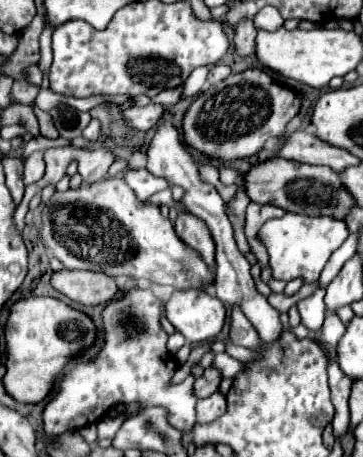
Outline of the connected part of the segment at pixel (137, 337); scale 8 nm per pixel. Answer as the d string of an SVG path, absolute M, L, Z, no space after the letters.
M131 287L129 293L117 295L111 305L107 303L101 311L105 345L91 361L77 363L59 381L59 387L43 409L43 429L47 435L61 435L75 427L97 423L113 407L133 401L143 407L167 407L171 425L181 431L195 427L197 397L193 395L193 379L189 377L181 385L169 383L177 363L171 353L167 353L167 333L161 327L161 317L161 299L157 299L151 289Z

